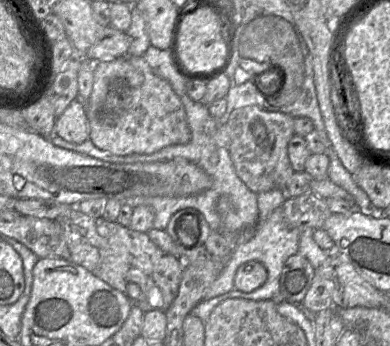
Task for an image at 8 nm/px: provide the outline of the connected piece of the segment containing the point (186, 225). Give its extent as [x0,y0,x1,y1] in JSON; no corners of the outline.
[165,208,200,247]

